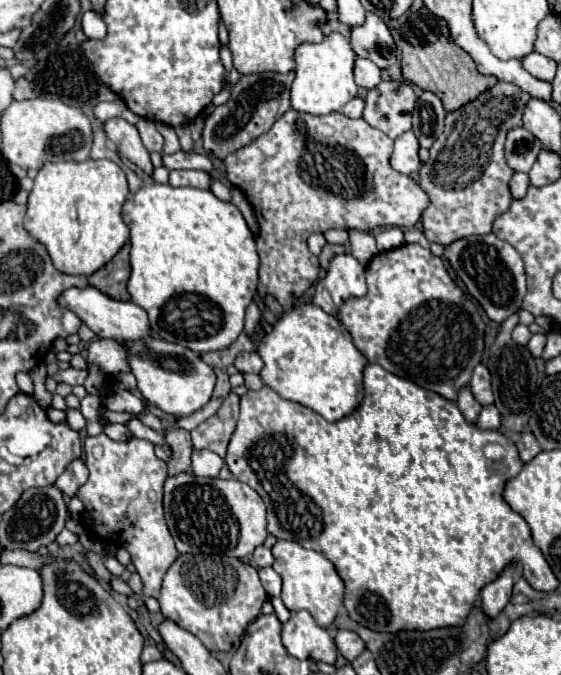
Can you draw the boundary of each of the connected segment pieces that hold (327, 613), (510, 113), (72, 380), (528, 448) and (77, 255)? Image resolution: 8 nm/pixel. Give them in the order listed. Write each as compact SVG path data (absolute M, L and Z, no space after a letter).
M277 541L273 545L273 569L283 579L283 593L281 599L289 611L309 611L317 625L329 627L337 615L337 611L343 607L343 581L337 575L333 563L323 557L321 553L313 549L305 549L295 541Z
M499 81L497 85L493 85L491 89L481 93L477 99L473 99L471 103L467 103L461 109L447 115L443 135L439 135L437 141L429 149L431 159L425 161L419 169L419 175L421 175L419 185L431 199L431 205L423 211L423 217L421 217L421 223L425 227L423 233L429 239L429 243L449 245L449 243L469 237L469 235L487 235L487 233L491 233L493 221L499 215L509 211L511 201L513 201L511 193L509 193L509 179L513 177L515 171L505 161L503 143L505 143L507 131L511 131L511 127L523 125L523 121L521 121L523 107L529 103L529 99L531 99L531 95L527 95L527 91L523 91L521 87Z
M69 367L67 371L57 371L53 375L53 379L59 383L59 381L65 381L69 385L83 385L85 379L87 379L87 369L75 369L75 367Z
M525 431L525 433L521 435L521 439L517 441L517 449L519 449L521 461L525 461L525 463L531 461L531 459L541 451L541 447L539 447L535 435L531 435L531 431Z
M109 159L43 165L29 193L25 229L45 245L59 271L89 277L129 241L129 229L121 219L121 207L127 195L127 177Z

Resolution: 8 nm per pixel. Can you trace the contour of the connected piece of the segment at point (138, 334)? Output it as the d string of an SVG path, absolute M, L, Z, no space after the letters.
M91 285L85 289L75 289L75 287L67 289L59 297L59 303L63 307L69 307L71 311L75 311L81 317L81 321L91 331L95 331L101 339L115 339L115 341L123 341L123 343L133 343L133 341L143 341L143 339L151 337L151 325L149 325L149 317L147 317L145 309L141 309L133 301L125 301L125 303L115 301Z

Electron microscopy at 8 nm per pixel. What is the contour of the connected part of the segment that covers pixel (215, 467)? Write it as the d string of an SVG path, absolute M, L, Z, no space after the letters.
M193 451L193 473L199 477L217 477L225 459L215 455L213 451Z

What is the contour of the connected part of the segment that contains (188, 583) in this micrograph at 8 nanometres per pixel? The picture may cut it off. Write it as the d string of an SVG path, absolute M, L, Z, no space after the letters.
M179 555L163 577L159 595L161 613L179 627L193 633L211 653L231 651L239 645L245 627L261 613L267 593L257 577L257 569L235 557L219 555Z

